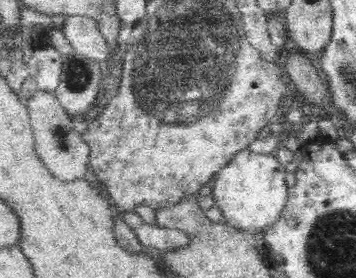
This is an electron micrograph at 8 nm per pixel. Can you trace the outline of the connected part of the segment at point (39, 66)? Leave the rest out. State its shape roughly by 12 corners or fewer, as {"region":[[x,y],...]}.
{"region":[[35,51],[29,76],[54,94],[62,77],[57,51]]}

